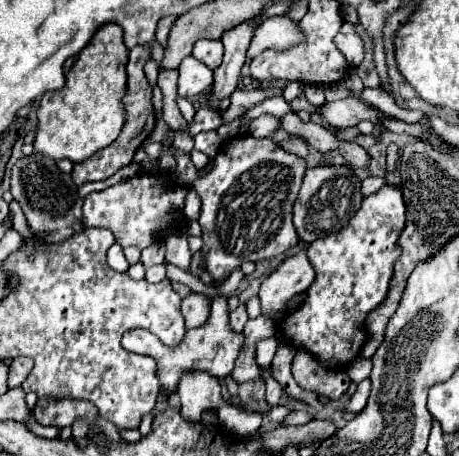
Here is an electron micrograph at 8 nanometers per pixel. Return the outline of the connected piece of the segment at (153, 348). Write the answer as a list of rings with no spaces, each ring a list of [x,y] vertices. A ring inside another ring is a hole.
[[[215,295],[211,297],[211,313],[209,313],[209,321],[205,321],[201,327],[189,329],[185,333],[185,339],[175,347],[175,349],[167,349],[153,333],[149,333],[147,329],[129,329],[129,333],[123,333],[123,347],[131,353],[141,353],[141,355],[149,355],[157,361],[157,375],[159,375],[159,383],[161,387],[165,387],[169,393],[177,391],[177,383],[179,377],[185,371],[207,371],[213,377],[227,377],[233,369],[233,363],[237,359],[237,355],[241,353],[241,349],[245,347],[245,333],[237,333],[231,329],[229,325],[229,307],[227,307],[227,297],[225,295]]]

